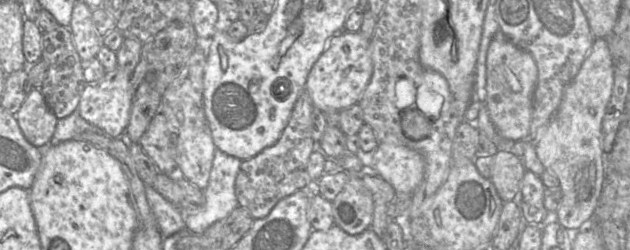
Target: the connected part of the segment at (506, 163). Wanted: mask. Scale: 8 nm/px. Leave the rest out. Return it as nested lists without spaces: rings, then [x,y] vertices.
[[[498,151],[493,156],[490,181],[503,202],[517,200],[521,181],[526,172],[520,157],[506,152]]]

